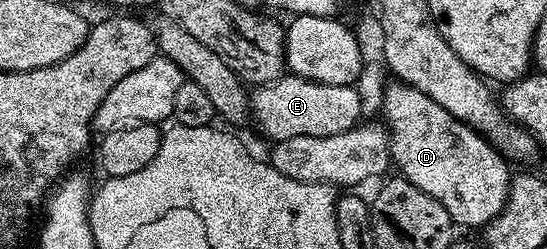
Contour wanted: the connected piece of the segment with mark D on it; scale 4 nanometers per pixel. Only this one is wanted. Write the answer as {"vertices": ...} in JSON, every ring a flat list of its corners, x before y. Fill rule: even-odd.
{"vertices":[[393,82,386,88,386,93,382,96,382,116,385,127,388,129,390,137,390,158,395,169,399,168,401,175,408,182,412,182,412,186,416,186,420,190,424,190,424,194,428,194,432,198,436,198,448,210,450,219,454,221,455,225,466,228,476,228,485,226,490,221,495,220,502,212,502,207,506,205,506,195,510,192,510,182,512,179,511,165,508,163,502,153,496,151,489,142,487,142,481,134,474,131,473,128,463,124,461,120,457,120,452,114,448,114,448,110,444,110,444,106,440,106,436,102,432,102,432,98,428,98,428,94,420,94,420,90,416,90,411,84,405,82]]}

